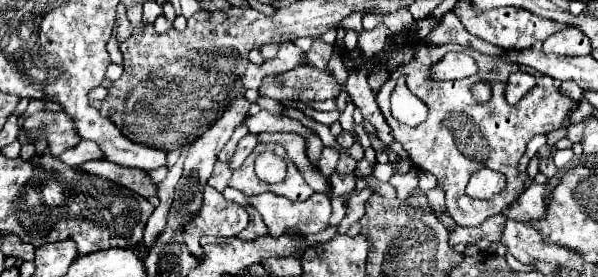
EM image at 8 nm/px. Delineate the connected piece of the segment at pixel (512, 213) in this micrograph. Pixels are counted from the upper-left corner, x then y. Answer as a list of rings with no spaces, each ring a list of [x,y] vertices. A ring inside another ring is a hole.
[[[549,182],[533,184],[517,198],[517,202],[513,202],[513,206],[509,206],[509,210],[505,210],[505,216],[509,220],[517,220],[531,226],[533,222],[545,218],[547,196],[549,196]]]

